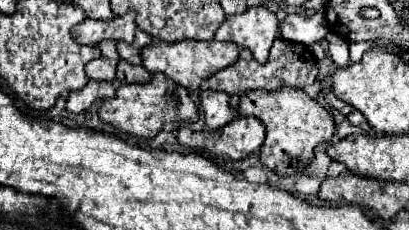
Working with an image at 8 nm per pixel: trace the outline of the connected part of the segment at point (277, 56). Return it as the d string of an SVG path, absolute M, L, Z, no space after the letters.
M275 39L273 49L271 49L271 57L267 63L257 63L251 55L249 49L241 49L239 61L213 73L213 77L207 79L209 87L213 91L225 91L227 95L239 93L239 91L249 91L249 89L267 89L267 91L275 91L281 85L293 85L293 87L307 87L311 83L315 83L317 77L317 59L313 55L313 51L305 45L297 45L285 39Z

